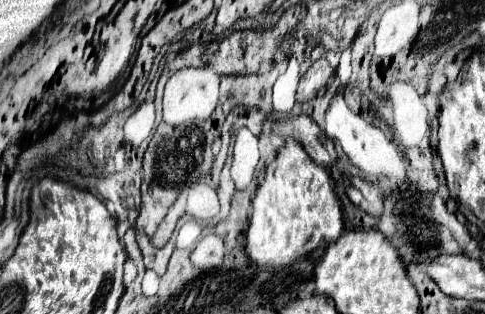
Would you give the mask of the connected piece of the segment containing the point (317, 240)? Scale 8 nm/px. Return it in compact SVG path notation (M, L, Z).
M285 139L275 161L267 165L265 179L253 197L253 213L245 231L249 259L267 271L279 269L313 249L337 241L343 229L343 207L335 193L335 181L329 169L311 161L299 141Z

